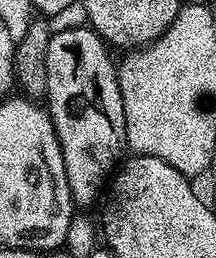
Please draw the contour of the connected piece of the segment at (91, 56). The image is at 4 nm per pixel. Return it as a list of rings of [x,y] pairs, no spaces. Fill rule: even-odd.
[[[89,27],[62,29],[50,34],[48,91],[44,101],[64,155],[70,194],[78,207],[90,205],[98,196],[98,200],[103,196],[108,178],[123,160],[124,107],[116,61],[110,58],[109,52],[106,42]]]

